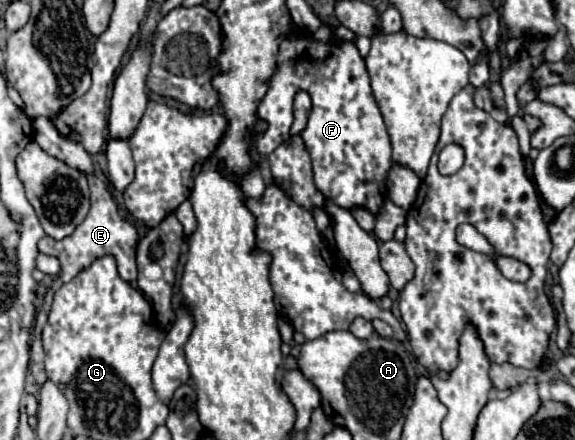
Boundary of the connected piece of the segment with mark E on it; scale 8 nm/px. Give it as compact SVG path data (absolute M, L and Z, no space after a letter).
M88 176L88 184L90 184L90 212L86 216L86 220L66 238L62 240L54 240L50 236L44 236L40 242L38 242L38 250L44 252L44 254L50 254L50 256L56 256L62 264L62 272L60 276L52 282L52 286L48 288L46 292L46 298L44 298L44 306L42 310L36 314L36 324L34 324L34 342L32 342L32 356L30 356L30 372L32 376L36 378L38 384L44 384L46 382L46 372L44 372L44 350L42 350L42 328L46 326L46 320L48 320L48 310L50 310L50 304L52 304L52 296L54 292L70 282L78 272L82 272L84 268L88 268L94 260L102 258L102 256L114 256L116 260L116 266L118 266L118 274L122 280L126 282L134 282L136 280L136 244L138 244L138 230L132 222L124 220L118 212L118 204L114 202L114 196L112 192L108 190L106 182L102 182L98 176Z

